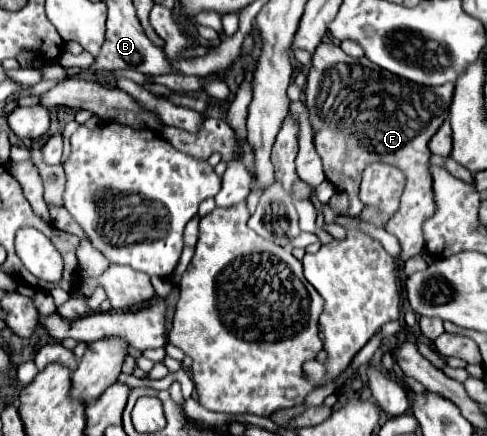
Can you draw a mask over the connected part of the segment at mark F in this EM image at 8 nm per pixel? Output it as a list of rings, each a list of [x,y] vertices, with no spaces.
[[[321,42],[315,48],[311,58],[311,68],[309,68],[307,86],[305,86],[305,100],[307,100],[305,106],[309,110],[309,122],[313,128],[313,144],[317,154],[323,160],[327,182],[331,182],[337,191],[347,192],[349,196],[349,209],[345,216],[358,216],[364,208],[364,204],[359,199],[359,186],[361,174],[371,162],[381,160],[383,164],[391,164],[403,170],[405,174],[407,182],[401,196],[401,206],[385,224],[385,230],[393,234],[401,244],[401,254],[399,254],[401,260],[417,256],[425,246],[421,224],[425,216],[433,214],[433,188],[431,188],[431,172],[429,172],[431,152],[427,144],[433,138],[433,134],[441,128],[445,118],[449,116],[453,90],[455,90],[455,84],[427,88],[427,86],[419,86],[409,80],[403,80],[399,76],[393,76],[391,72],[377,68],[367,58],[347,56],[333,42]]]

